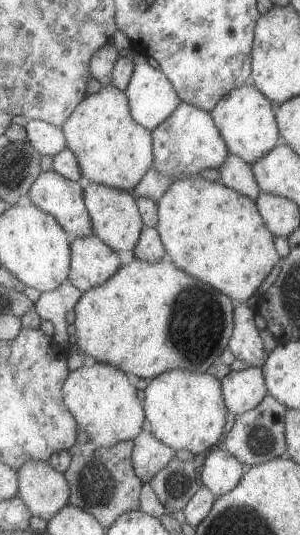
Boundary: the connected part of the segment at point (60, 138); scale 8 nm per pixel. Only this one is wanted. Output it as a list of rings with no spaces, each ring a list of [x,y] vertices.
[[[43,120],[28,121],[29,141],[43,154],[55,157],[67,147],[63,129]]]

